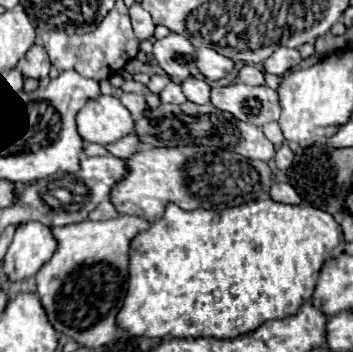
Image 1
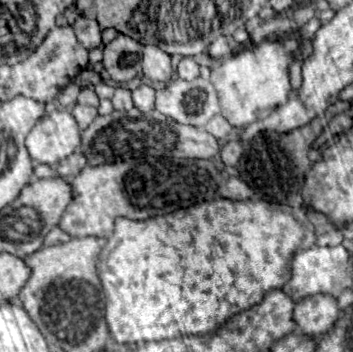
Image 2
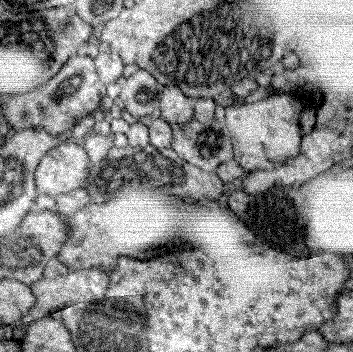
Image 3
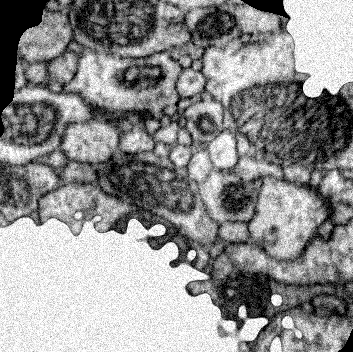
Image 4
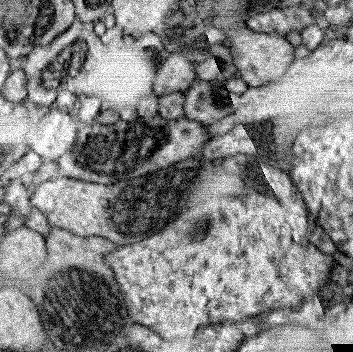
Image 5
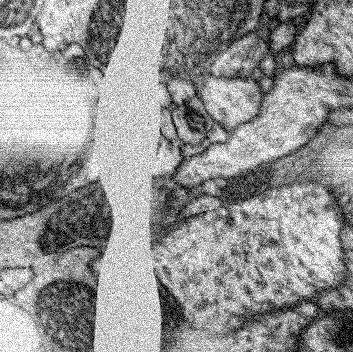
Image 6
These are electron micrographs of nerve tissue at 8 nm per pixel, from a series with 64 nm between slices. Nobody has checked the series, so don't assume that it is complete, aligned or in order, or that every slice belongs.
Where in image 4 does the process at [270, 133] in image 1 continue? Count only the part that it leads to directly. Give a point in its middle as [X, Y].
[232, 232]

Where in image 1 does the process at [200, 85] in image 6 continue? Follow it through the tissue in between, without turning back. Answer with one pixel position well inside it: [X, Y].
[315, 104]

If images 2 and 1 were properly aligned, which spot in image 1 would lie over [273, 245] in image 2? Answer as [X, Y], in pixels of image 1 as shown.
[304, 249]

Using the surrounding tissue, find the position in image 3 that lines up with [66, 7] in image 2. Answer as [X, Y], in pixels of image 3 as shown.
[90, 38]

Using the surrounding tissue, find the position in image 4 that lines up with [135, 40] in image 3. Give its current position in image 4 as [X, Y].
[226, 74]

